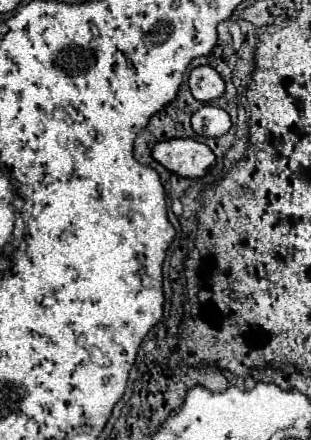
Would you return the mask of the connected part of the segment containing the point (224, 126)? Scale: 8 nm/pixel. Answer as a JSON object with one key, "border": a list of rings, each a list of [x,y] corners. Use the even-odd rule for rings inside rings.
{"border":[[[202,106],[192,114],[192,128],[196,134],[206,138],[218,138],[230,130],[230,116],[226,110],[216,106]]]}

